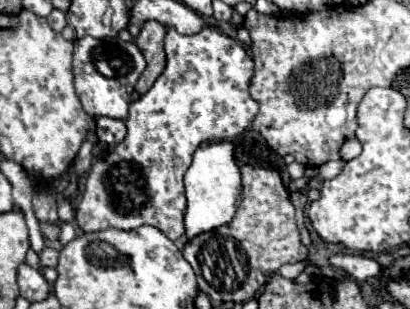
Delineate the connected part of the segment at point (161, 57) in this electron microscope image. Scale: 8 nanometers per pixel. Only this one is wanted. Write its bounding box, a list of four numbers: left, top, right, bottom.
[135,21,167,95]

